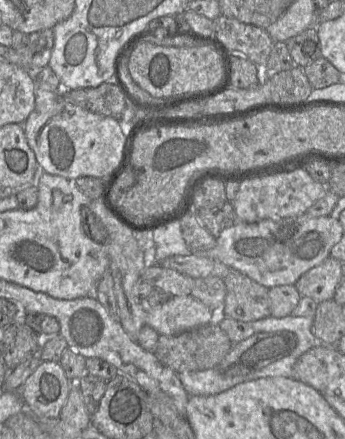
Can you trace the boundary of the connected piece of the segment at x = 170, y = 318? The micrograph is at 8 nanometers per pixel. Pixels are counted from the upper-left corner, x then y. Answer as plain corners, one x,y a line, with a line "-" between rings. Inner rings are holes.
172,297
146,312
145,324
159,335
172,336
214,323
213,312
194,297

